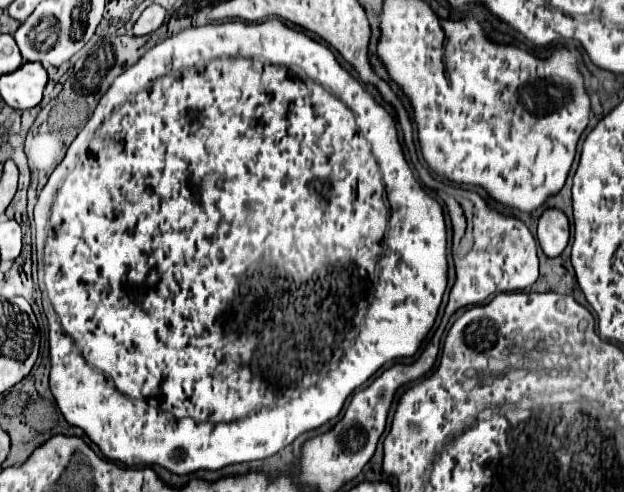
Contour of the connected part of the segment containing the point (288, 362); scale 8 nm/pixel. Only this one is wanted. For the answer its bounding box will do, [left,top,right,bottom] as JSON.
[34,19,449,475]

